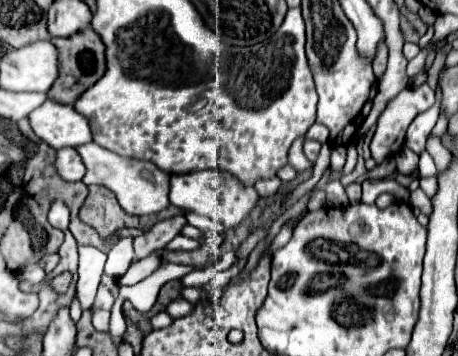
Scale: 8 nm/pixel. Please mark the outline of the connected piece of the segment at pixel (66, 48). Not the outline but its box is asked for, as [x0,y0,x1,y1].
[48,30,106,104]

